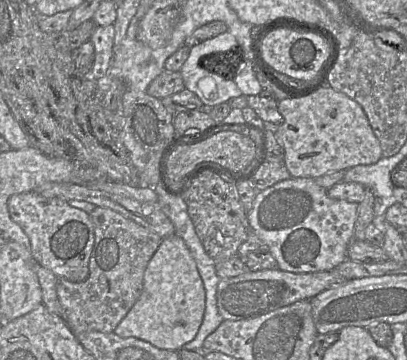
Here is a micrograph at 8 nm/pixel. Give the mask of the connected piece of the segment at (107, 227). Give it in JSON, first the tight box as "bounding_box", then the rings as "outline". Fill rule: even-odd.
{"bounding_box":[56,206,162,335],"outline":[[[96,206],[89,215],[94,229],[89,275],[82,282],[58,278],[56,285],[61,317],[74,335],[93,331],[114,333],[140,297],[144,272],[162,242],[159,235],[110,208]]]}

